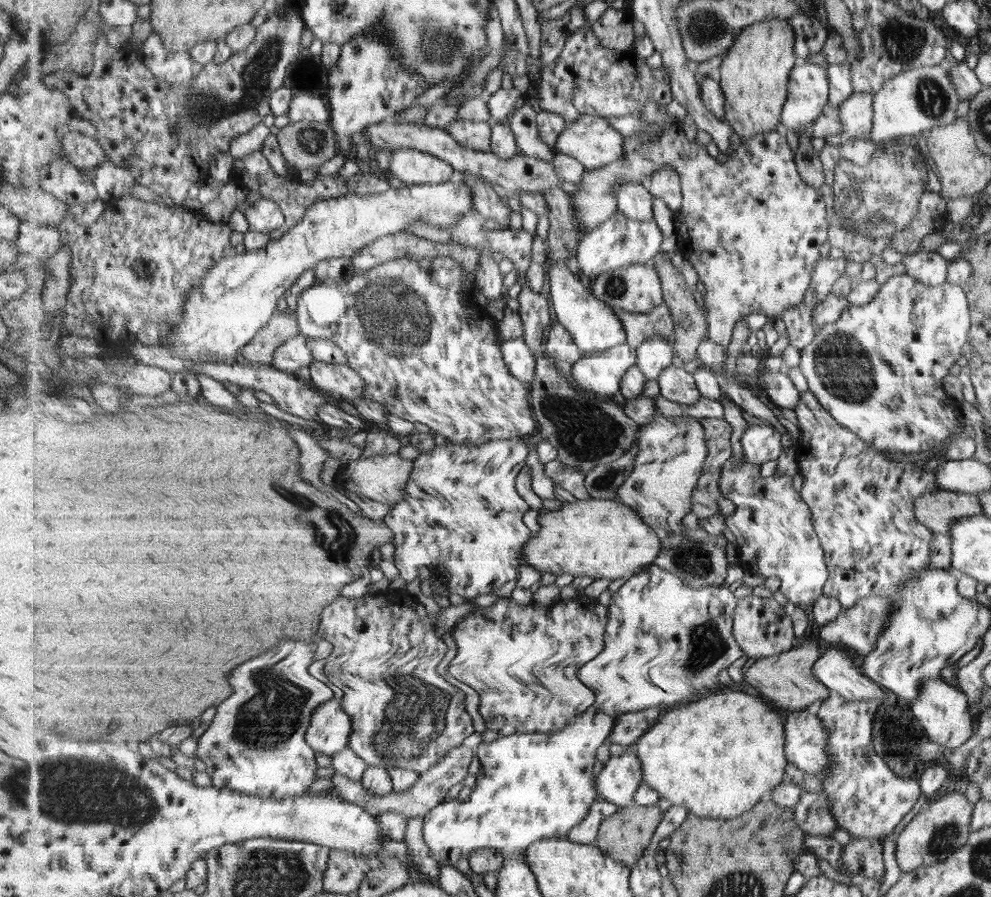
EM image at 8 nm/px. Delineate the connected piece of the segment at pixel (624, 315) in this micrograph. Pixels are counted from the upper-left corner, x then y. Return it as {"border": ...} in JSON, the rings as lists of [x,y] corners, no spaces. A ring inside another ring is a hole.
{"border":[[[666,303],[648,314],[633,314],[623,309],[615,309],[615,314],[625,326],[627,345],[638,350],[645,341],[653,337],[667,339],[675,344],[675,322]]]}

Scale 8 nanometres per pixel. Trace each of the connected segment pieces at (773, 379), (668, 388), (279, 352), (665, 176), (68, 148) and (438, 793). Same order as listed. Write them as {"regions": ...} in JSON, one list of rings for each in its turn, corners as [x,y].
{"regions":[[[[762,370],[762,385],[771,404],[779,409],[794,409],[800,403],[802,392],[795,387],[786,371]]],[[[677,366],[667,368],[659,376],[658,385],[659,392],[674,403],[692,405],[702,397],[694,374],[687,372],[685,368]]],[[[299,334],[277,348],[269,366],[291,375],[299,368],[309,368],[314,360],[307,344],[305,344],[305,337]]],[[[665,165],[652,176],[648,185],[653,197],[662,198],[668,202],[669,208],[676,214],[682,208],[682,180],[673,165]]],[[[63,131],[63,151],[80,169],[92,172],[108,160],[106,150],[97,136],[91,137],[77,131]]],[[[461,745],[453,747],[445,758],[433,765],[428,771],[423,771],[417,779],[417,784],[415,784],[413,788],[409,788],[405,794],[403,794],[403,792],[392,792],[389,795],[377,796],[374,795],[371,790],[365,788],[361,784],[361,781],[351,780],[343,776],[340,772],[334,771],[332,777],[334,790],[332,793],[349,803],[360,805],[377,818],[389,812],[411,817],[424,816],[429,813],[430,810],[437,807],[437,804],[440,804],[447,798],[449,790],[451,790],[455,784],[462,782],[463,778],[469,776],[469,768],[471,768],[471,762],[473,762],[475,755],[475,749]]]]}

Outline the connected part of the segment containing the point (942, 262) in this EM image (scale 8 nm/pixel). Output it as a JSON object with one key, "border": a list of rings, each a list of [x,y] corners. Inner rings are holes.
{"border":[[[917,251],[904,258],[905,274],[909,276],[929,276],[935,280],[920,280],[923,284],[937,286],[946,282],[948,260],[943,259],[937,252]]]}

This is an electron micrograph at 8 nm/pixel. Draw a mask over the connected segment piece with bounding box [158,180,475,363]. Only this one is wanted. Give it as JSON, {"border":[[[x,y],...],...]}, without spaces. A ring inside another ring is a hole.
{"border":[[[451,180],[441,184],[408,185],[402,188],[387,189],[386,191],[366,195],[347,195],[330,198],[314,203],[306,211],[305,218],[291,230],[283,233],[277,240],[269,241],[265,248],[238,251],[237,254],[225,258],[209,272],[199,284],[194,286],[185,307],[183,321],[170,330],[166,339],[159,337],[159,347],[167,348],[171,354],[194,362],[225,362],[233,363],[240,360],[243,346],[247,346],[259,330],[273,318],[279,300],[300,279],[304,271],[315,269],[323,260],[331,258],[352,258],[361,252],[373,240],[409,230],[412,222],[420,218],[424,222],[432,222],[441,228],[456,226],[464,214],[474,210],[474,192],[467,183]]]}

